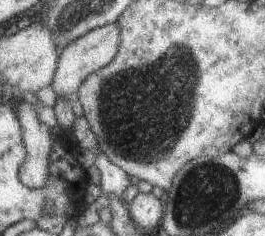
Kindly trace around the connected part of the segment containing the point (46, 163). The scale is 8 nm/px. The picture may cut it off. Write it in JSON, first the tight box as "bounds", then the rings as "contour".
{"bounds":[18,102,55,190],"contour":[[[22,102],[18,110],[23,142],[27,146],[27,161],[19,171],[19,178],[27,188],[43,190],[51,176],[51,153],[55,144],[50,136],[51,128],[40,122],[32,104]]]}

